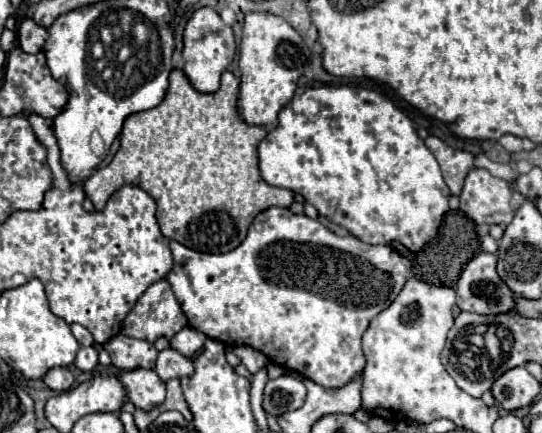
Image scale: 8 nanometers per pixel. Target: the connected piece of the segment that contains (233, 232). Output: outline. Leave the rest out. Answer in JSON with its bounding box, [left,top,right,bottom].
[82,69,294,253]

